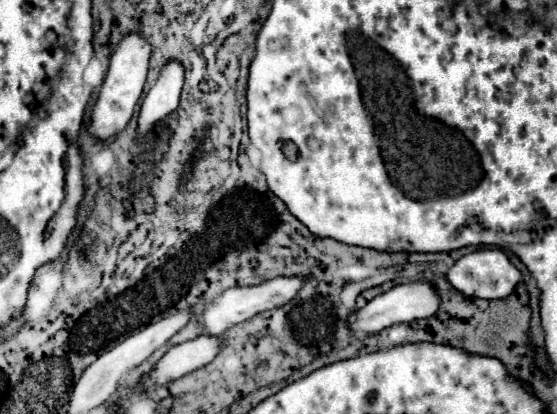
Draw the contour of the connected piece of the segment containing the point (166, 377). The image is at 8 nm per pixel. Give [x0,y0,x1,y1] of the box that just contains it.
[142,336,220,386]

